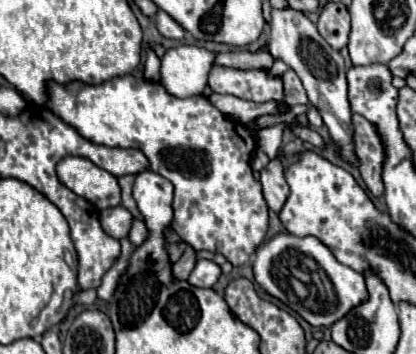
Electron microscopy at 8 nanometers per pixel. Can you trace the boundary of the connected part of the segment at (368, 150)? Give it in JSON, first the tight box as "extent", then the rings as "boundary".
{"extent":[352,113,384,197],"boundary":[[[358,113],[352,115],[354,125],[354,151],[358,157],[358,169],[366,183],[366,187],[376,195],[382,197],[382,161],[384,161],[384,147],[378,139],[374,127]]]}

